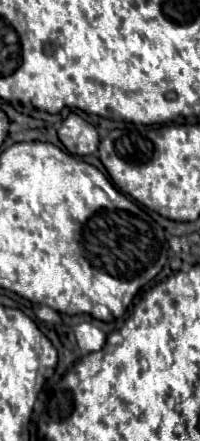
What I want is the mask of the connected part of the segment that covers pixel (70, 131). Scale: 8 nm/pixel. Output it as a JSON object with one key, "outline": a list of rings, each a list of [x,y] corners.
{"outline":[[[70,114],[62,122],[58,130],[58,138],[66,146],[66,150],[74,156],[88,156],[96,152],[98,142],[100,142],[96,128],[88,124],[84,118],[80,118],[78,114]]]}

